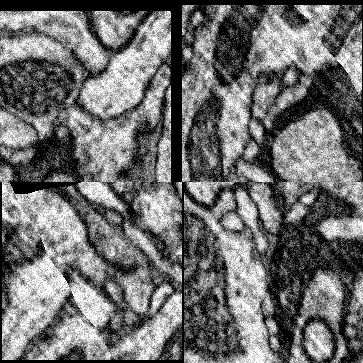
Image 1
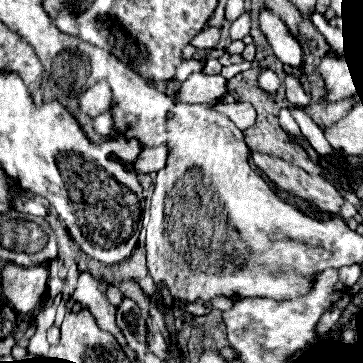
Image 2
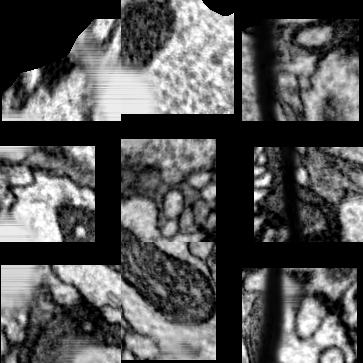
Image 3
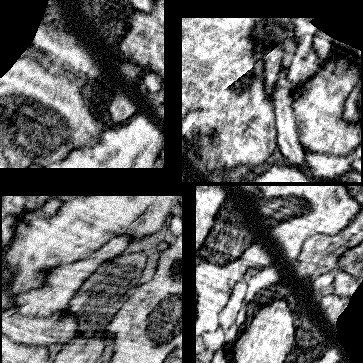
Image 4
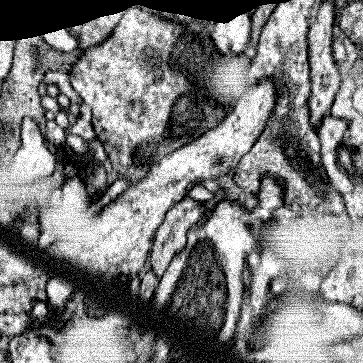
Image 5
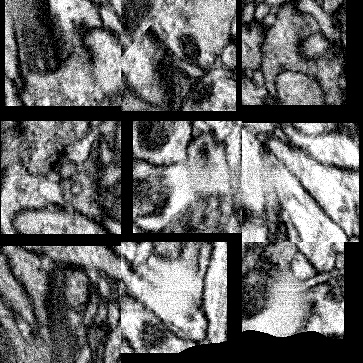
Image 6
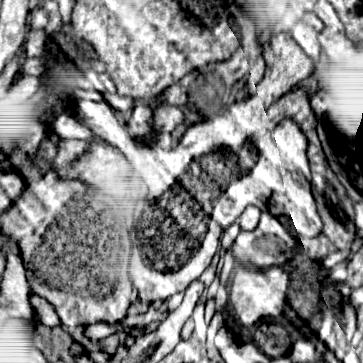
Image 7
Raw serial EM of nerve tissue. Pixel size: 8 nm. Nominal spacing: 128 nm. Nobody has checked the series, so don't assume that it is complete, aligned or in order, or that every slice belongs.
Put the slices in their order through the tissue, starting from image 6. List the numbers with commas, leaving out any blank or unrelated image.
6, 5, 2, 7, 3, 4, 1

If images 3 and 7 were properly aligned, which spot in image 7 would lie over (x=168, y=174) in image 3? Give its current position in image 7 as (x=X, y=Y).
(x=158, y=93)

